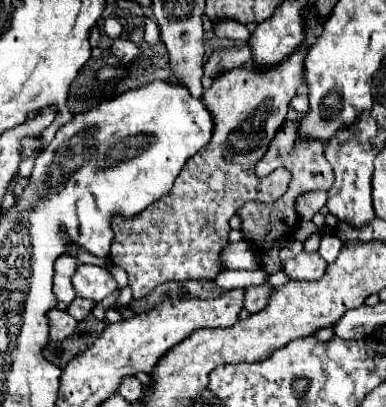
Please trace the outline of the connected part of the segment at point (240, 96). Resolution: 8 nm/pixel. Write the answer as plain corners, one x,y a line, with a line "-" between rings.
301,46
297,54
291,54
281,66
275,66
269,70
269,74
253,74
253,68
233,68
229,72
219,74
213,80
213,86
203,92
201,100
205,108
213,116
213,138
201,154
195,154
177,176
177,182
173,184
173,190
169,196
157,200
153,206
145,208
137,218
131,222
125,222
123,218
113,220
113,244
111,244
111,262
115,266
121,266
129,274
129,288
133,290
133,298
147,296
157,284
169,282
169,280
213,280
221,270
219,252
227,246
227,234
229,234
229,218
249,200
273,204
277,202
289,186
291,174
285,168
275,170
267,178
259,178
255,174
255,164
263,158
273,134
277,132
277,126
285,122
289,102
295,96
299,84
301,84
301,72
303,72
303,58
307,54
307,46

